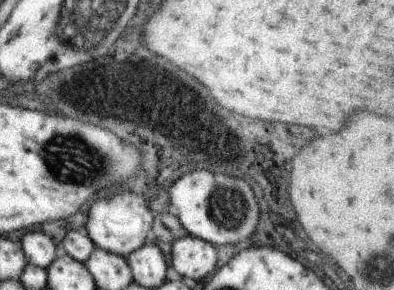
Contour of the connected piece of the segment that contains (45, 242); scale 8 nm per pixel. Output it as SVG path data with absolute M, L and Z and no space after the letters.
M40 231L27 232L21 246L27 262L45 270L51 267L61 252L55 240Z

